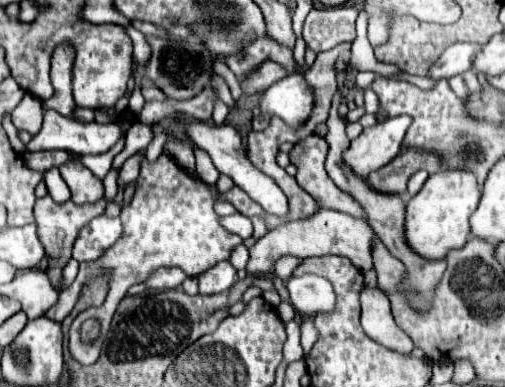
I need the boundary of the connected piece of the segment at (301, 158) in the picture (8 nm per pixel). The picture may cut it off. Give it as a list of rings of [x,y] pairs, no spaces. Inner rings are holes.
[[[308,136],[294,146],[290,158],[292,164],[298,168],[298,184],[316,200],[320,208],[350,212],[350,216],[362,216],[362,220],[366,220],[366,212],[362,212],[360,204],[348,192],[340,192],[340,188],[326,174],[326,148],[326,140],[318,136]]]

